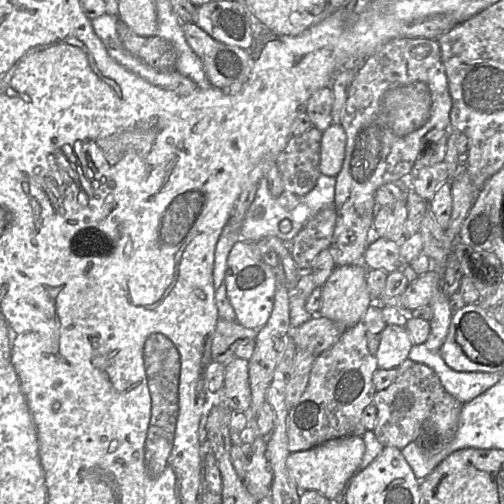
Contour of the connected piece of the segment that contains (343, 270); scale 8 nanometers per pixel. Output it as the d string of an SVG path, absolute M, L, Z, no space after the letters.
M363 264L336 266L321 288L321 307L316 315L330 319L345 330L356 325L373 303L366 282L368 270Z

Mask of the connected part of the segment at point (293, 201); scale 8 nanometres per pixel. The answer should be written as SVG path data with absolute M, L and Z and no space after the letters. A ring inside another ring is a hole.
M321 174L313 190L303 196L283 191L278 197L274 197L269 189L267 177L263 177L258 185L255 198L249 207L240 229L241 239L246 242L257 242L260 239L274 236L284 242L291 242L304 225L312 219L321 209L334 205L336 177ZM284 219L291 221L291 230L282 232L280 222Z

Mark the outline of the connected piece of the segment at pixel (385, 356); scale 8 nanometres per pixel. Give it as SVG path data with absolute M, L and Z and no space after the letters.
M387 324L380 333L380 344L375 354L378 368L397 369L407 359L412 346L406 327Z

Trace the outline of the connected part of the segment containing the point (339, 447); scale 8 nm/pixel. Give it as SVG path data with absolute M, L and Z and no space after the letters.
M360 436L329 440L304 451L290 452L286 459L289 475L300 491L314 490L328 500L337 496L362 461L365 444Z

